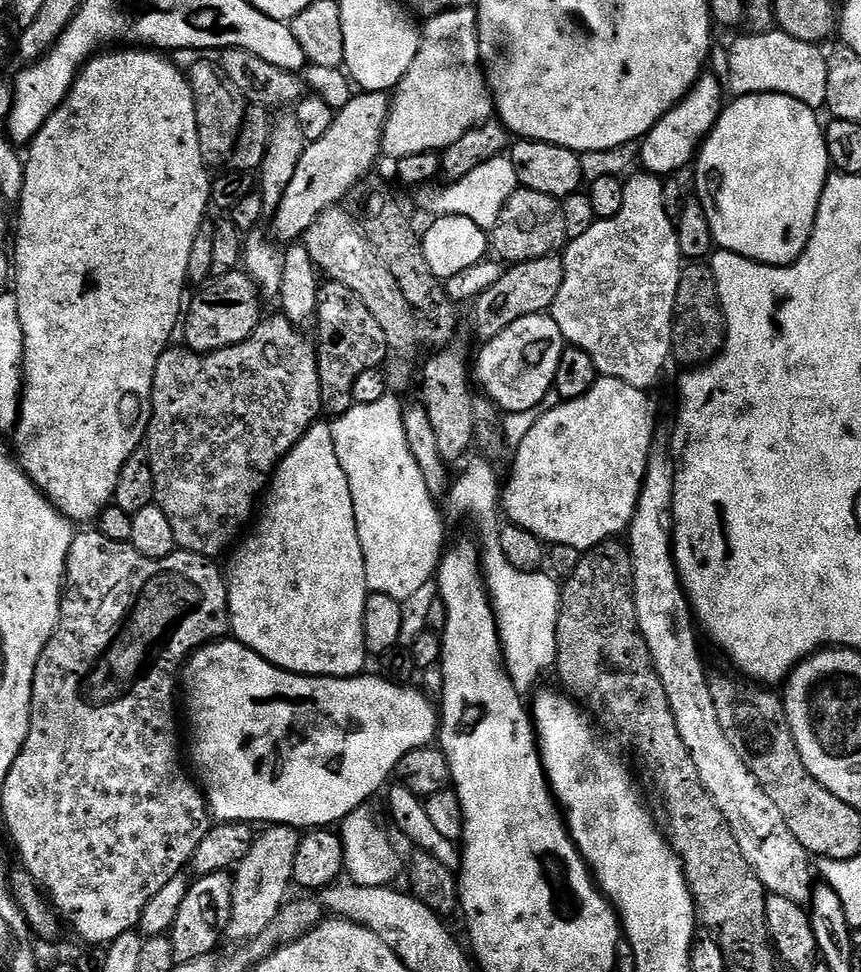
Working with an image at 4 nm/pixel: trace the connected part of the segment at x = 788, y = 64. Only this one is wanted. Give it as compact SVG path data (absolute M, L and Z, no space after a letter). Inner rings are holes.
M779 30L744 36L731 46L728 54L726 86L733 97L780 93L803 102L813 110L818 110L827 103L827 57L817 45L804 43Z

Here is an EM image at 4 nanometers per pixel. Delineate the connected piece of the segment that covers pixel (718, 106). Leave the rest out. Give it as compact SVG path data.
M709 74L701 75L694 87L680 100L672 110L668 111L641 141L638 162L649 175L667 176L688 167L695 161L699 147L724 109L722 92L723 83Z

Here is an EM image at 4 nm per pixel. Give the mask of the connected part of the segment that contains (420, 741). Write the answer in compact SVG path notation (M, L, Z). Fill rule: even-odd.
M221 638L196 649L182 669L182 712L184 708L185 714L188 715L188 728L196 735L192 740L192 764L196 767L195 779L202 789L202 796L211 819L222 824L256 826L284 824L297 830L324 830L329 826L339 825L351 815L354 811L352 800L364 800L367 796L374 795L387 782L388 776L390 780L398 762L406 758L410 750L429 747L438 736L437 705L433 701L431 704L416 688L392 683L379 674L368 675L298 676L284 668L275 668L270 661L264 660L235 638Z

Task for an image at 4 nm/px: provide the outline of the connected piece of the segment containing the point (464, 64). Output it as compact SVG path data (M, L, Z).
M451 8L449 12L427 17L423 24L424 32L422 28L418 36L418 54L414 62L410 62L410 70L406 70L402 82L390 96L382 152L385 157L389 156L392 162L423 152L443 153L445 148L458 142L462 134L466 134L471 128L483 126L494 116L492 90L488 86L486 64L482 59L477 9Z

